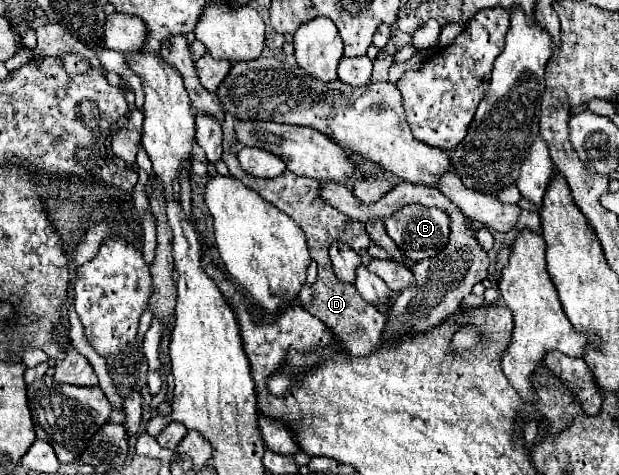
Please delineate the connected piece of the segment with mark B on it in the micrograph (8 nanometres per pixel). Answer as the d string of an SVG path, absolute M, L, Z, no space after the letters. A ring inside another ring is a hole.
M419 204L403 206L395 216L385 220L385 228L387 234L399 246L399 250L413 262L421 262L425 258L437 256L437 252L445 248L445 244L449 244L449 216L439 208L425 208Z

